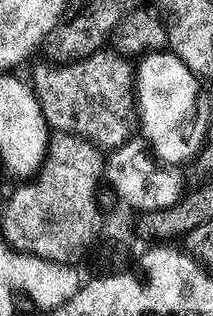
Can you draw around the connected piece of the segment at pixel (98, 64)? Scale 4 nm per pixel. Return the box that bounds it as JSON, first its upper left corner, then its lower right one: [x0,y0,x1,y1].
[39,50,139,150]

